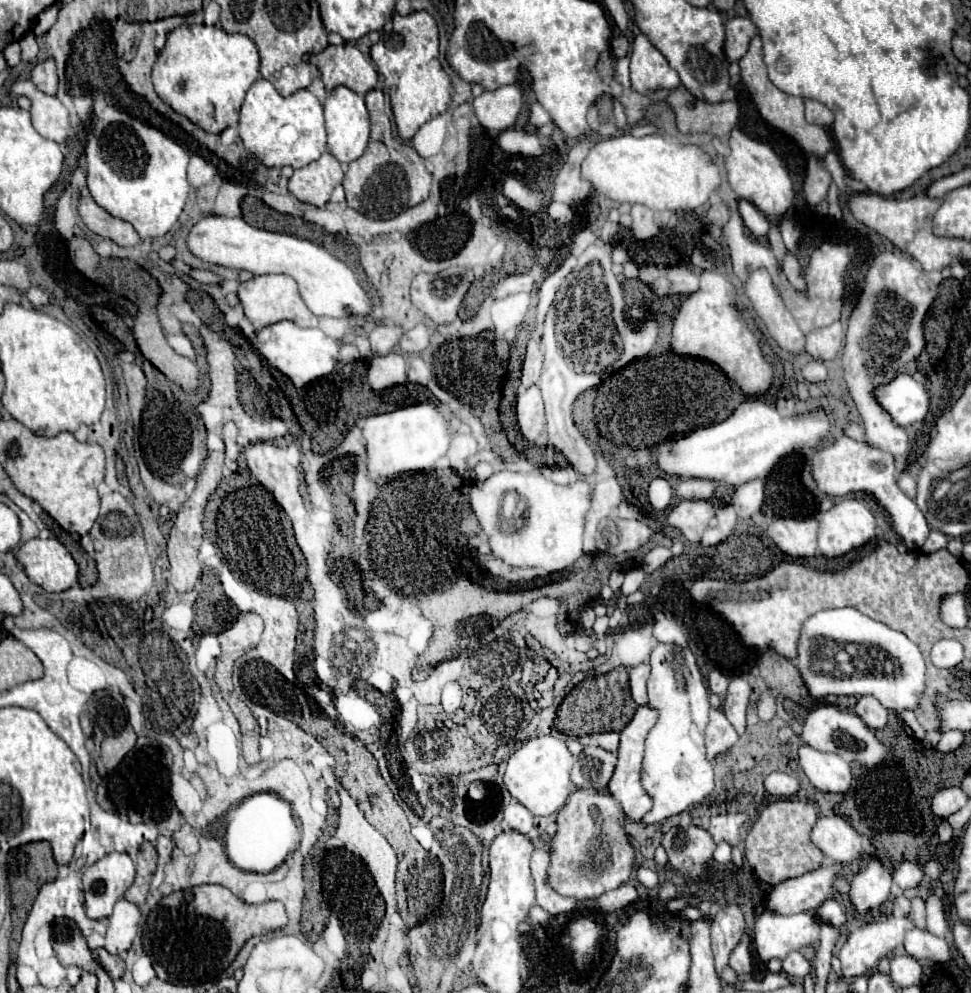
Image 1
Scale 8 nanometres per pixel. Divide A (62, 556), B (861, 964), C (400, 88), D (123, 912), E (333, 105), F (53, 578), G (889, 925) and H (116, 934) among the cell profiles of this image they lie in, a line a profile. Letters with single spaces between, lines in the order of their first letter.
A F
B G
C
D H
E

